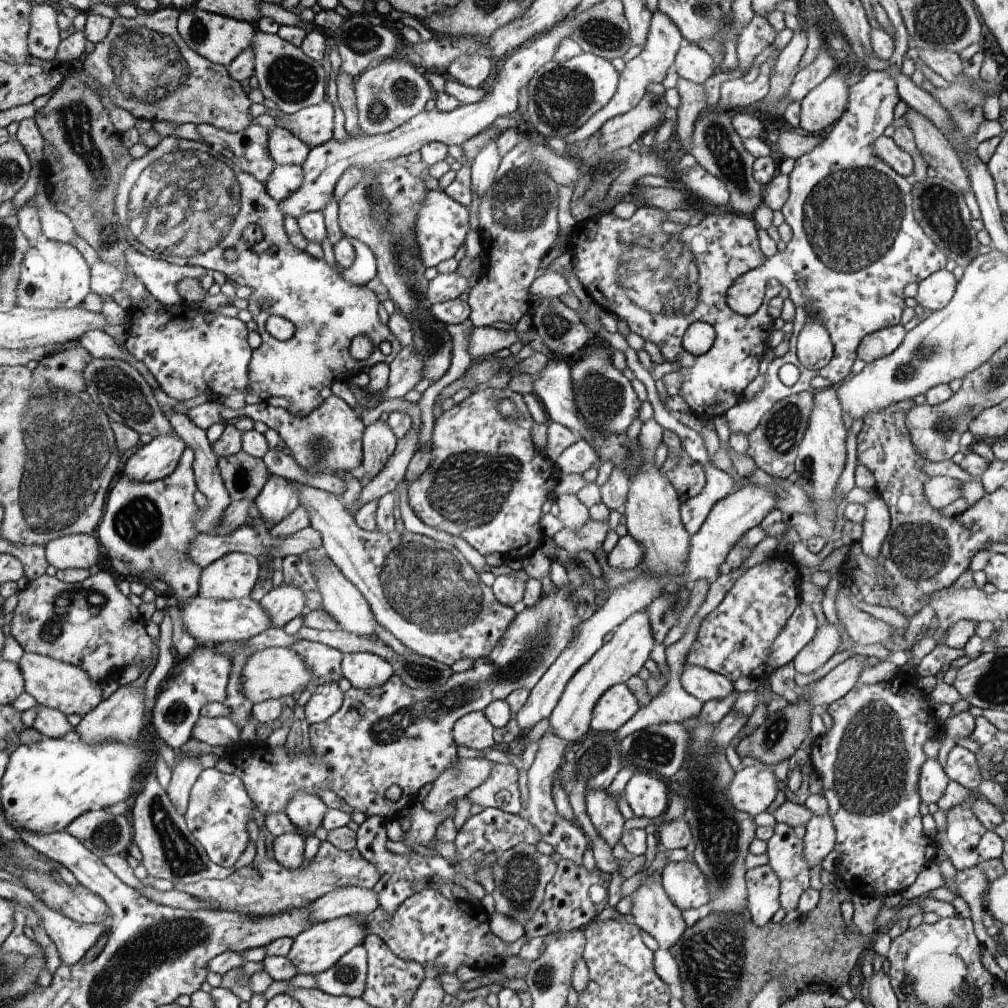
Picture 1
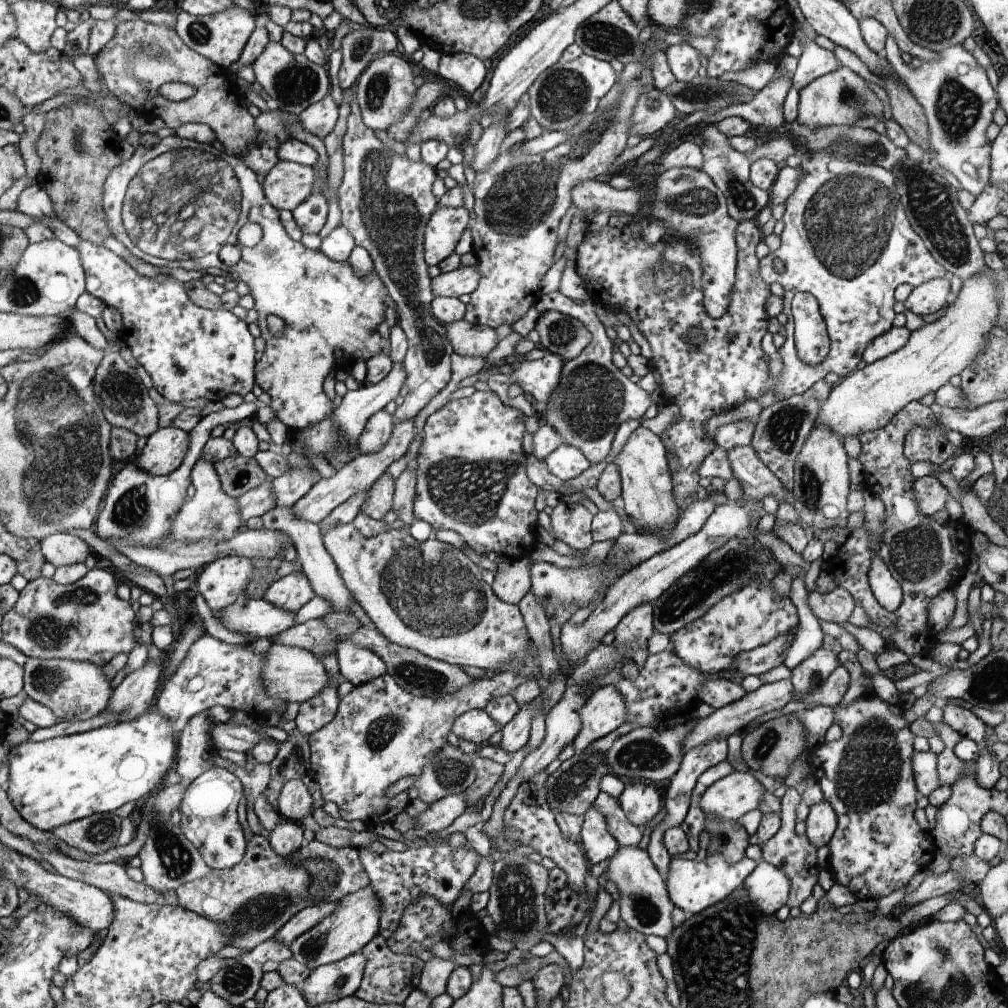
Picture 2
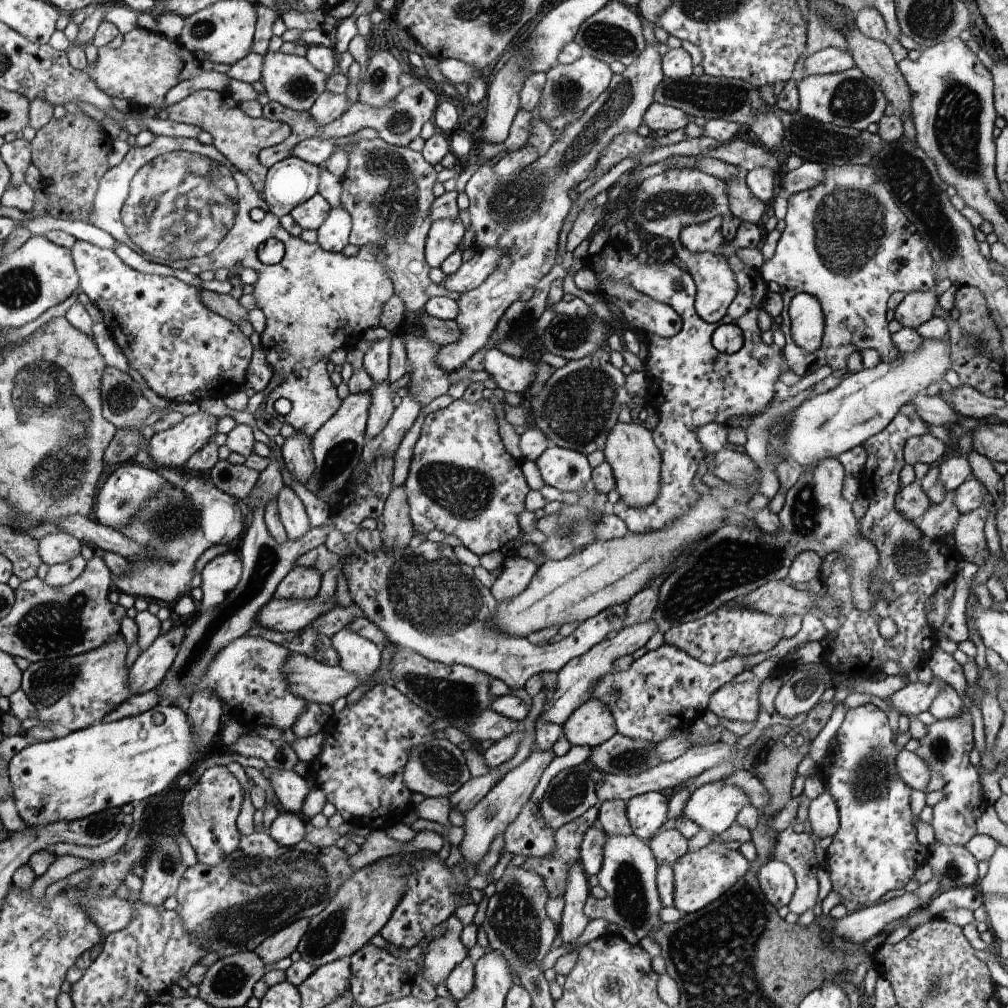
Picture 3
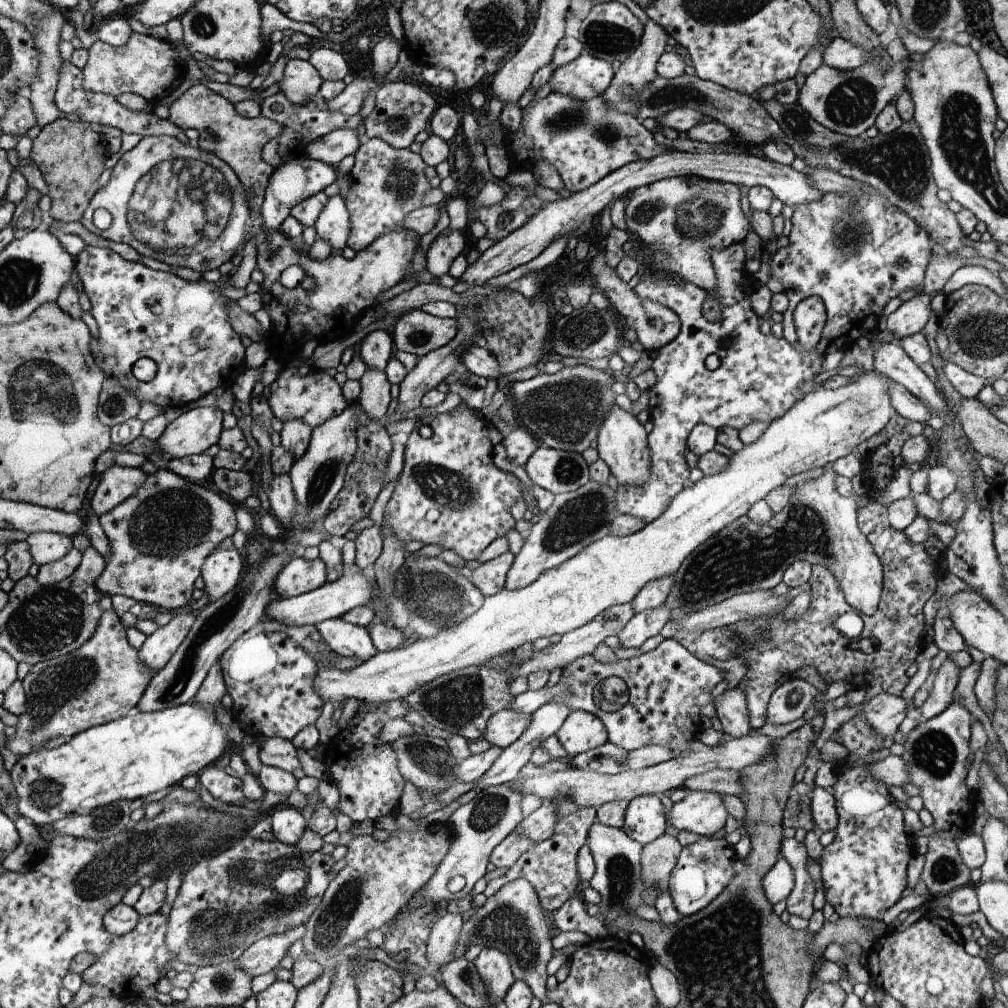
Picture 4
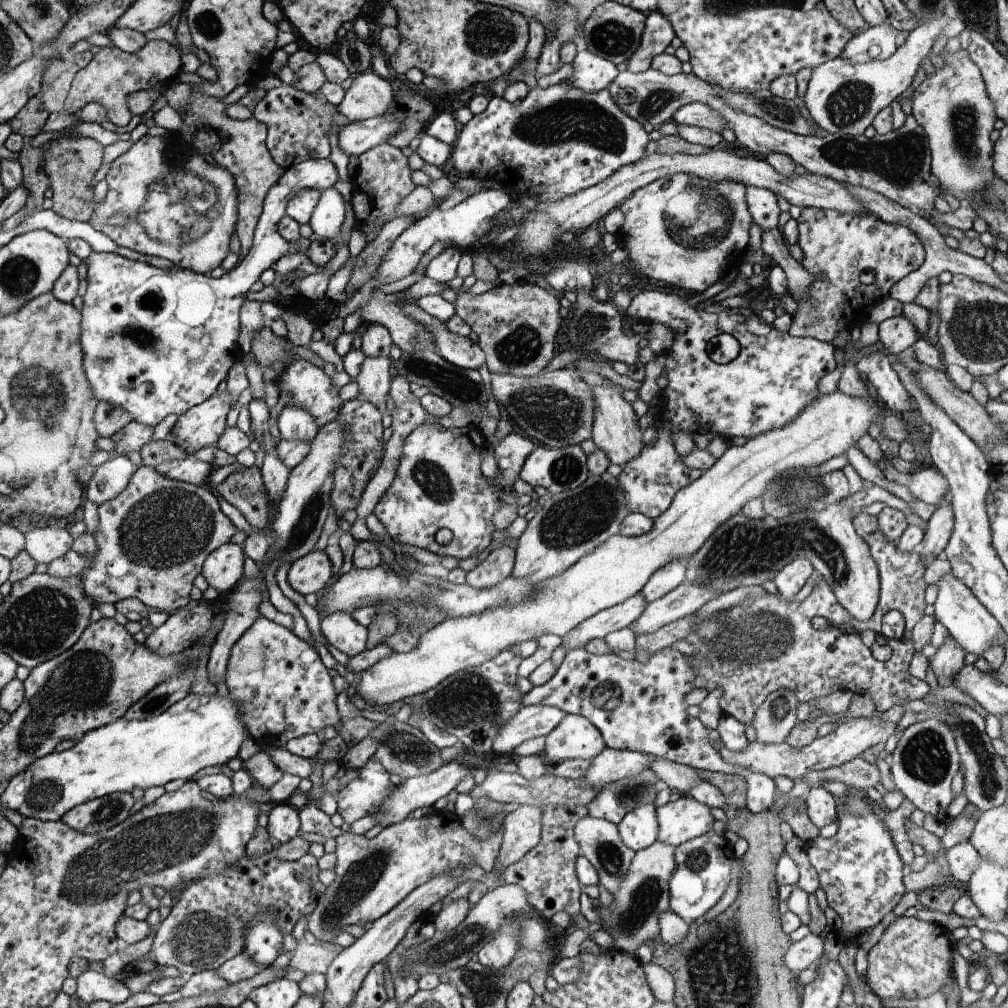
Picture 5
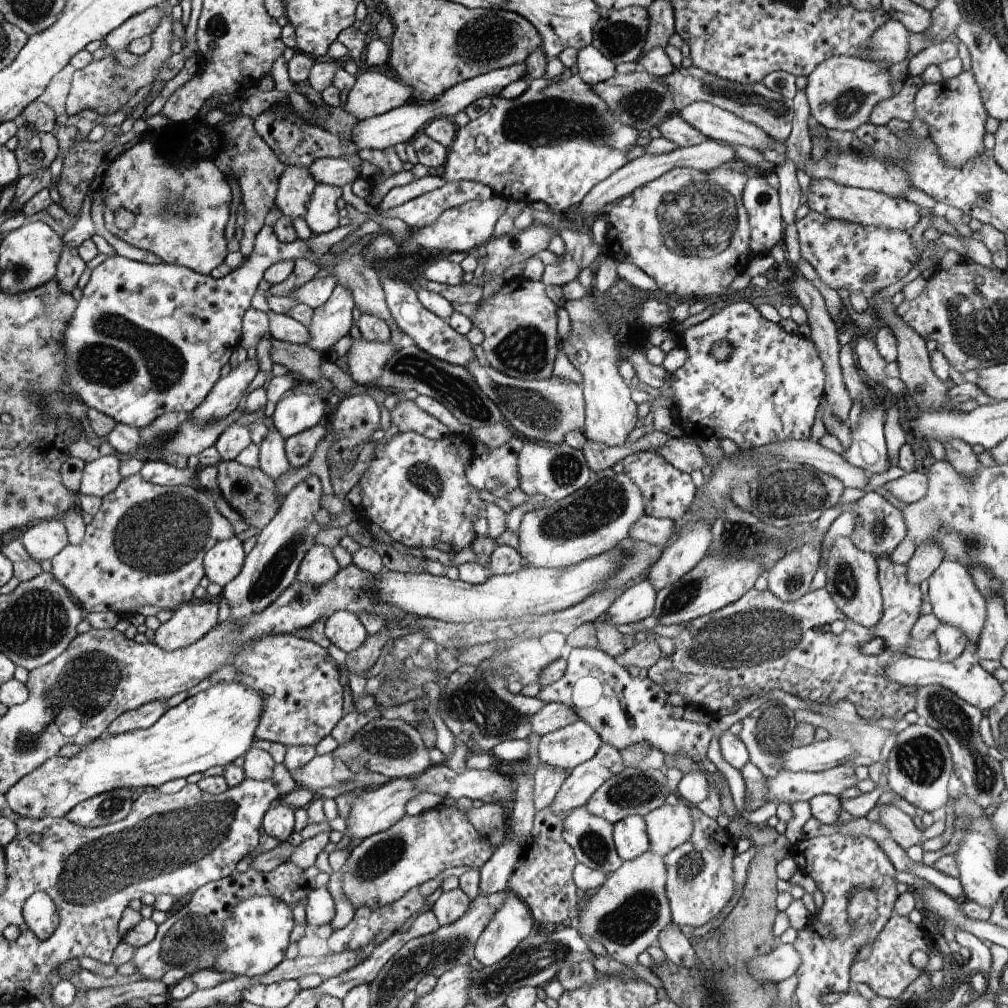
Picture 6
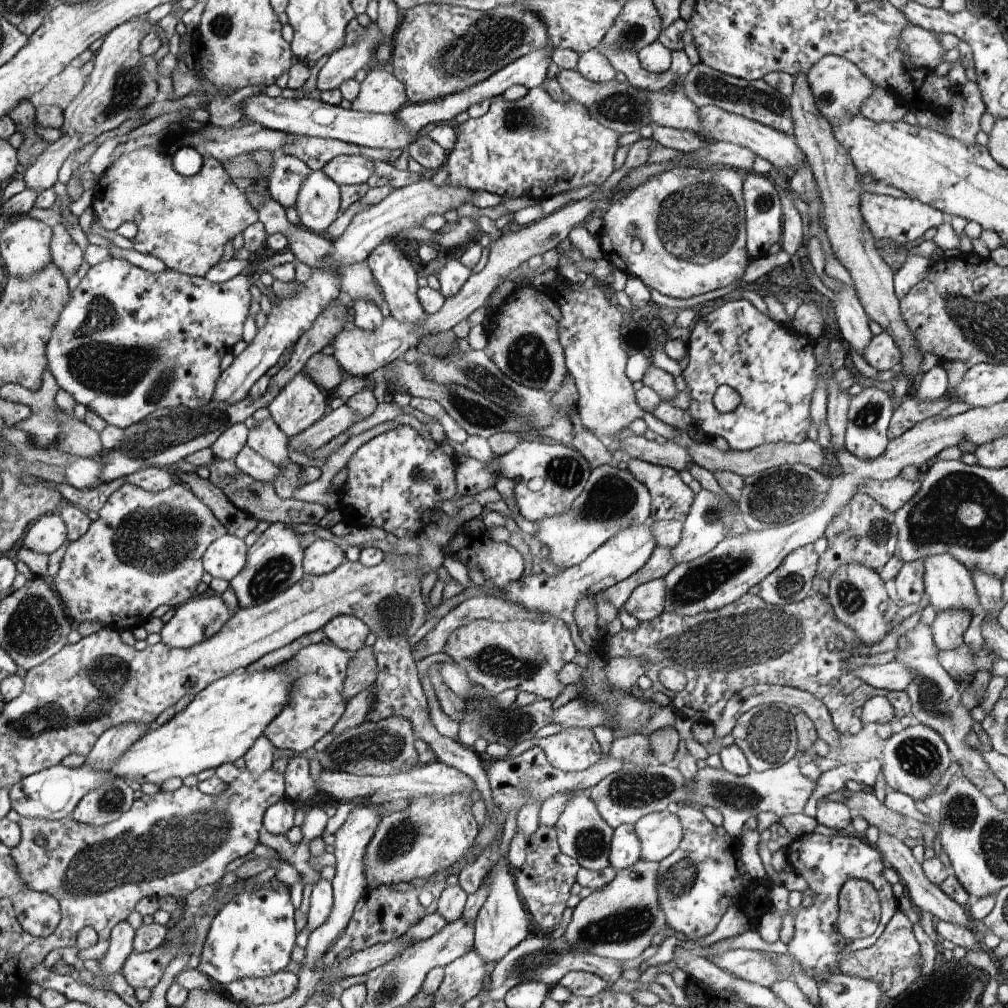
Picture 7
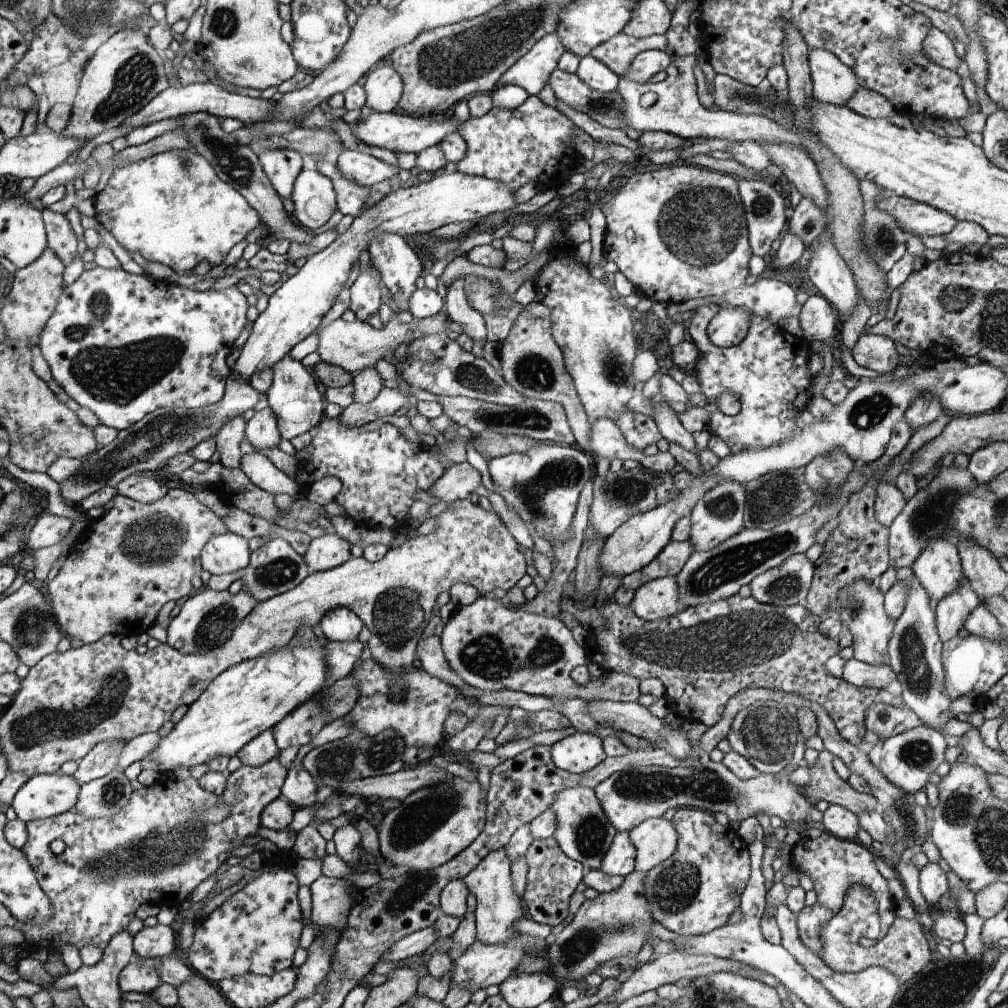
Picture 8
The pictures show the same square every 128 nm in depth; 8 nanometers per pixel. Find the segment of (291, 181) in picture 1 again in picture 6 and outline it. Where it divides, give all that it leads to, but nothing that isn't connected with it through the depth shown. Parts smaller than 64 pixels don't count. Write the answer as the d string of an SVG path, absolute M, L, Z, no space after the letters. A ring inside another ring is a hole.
M321 158L308 166L308 170L315 178L316 184L336 185L339 187L344 184L352 184L360 173L352 162L346 158ZM472 180L464 181L454 181L448 182L444 186L434 190L434 192L429 192L415 199L409 200L400 206L394 206L394 208L389 208L388 210L382 210L376 208L374 213L369 216L368 214L361 213L355 209L351 204L342 204L342 212L350 218L350 224L345 227L336 227L325 235L310 235L308 238L300 239L297 238L294 242L280 242L279 236L275 234L273 226L268 226L267 223L264 224L263 228L260 229L258 236L255 238L255 248L252 250L250 256L244 258L243 264L234 268L232 272L223 278L215 279L211 275L200 274L194 270L190 270L185 266L169 265L168 263L161 264L147 264L138 261L130 260L126 257L119 255L110 256L104 260L99 266L96 266L92 270L90 279L86 284L85 288L82 290L82 298L78 300L78 308L76 309L75 316L72 317L71 322L67 328L67 334L64 337L64 347L68 354L68 384L72 388L74 394L78 394L78 398L88 404L89 408L96 408L98 412L114 418L116 422L126 424L128 426L134 426L136 428L144 428L150 426L156 418L160 418L162 414L171 412L187 412L191 413L192 410L198 408L204 400L206 400L208 393L215 388L215 385L219 382L220 370L230 360L230 356L238 348L238 342L240 342L240 336L242 336L242 316L244 312L250 308L250 300L254 298L256 294L256 288L262 280L262 274L270 268L273 264L277 262L293 260L297 258L306 258L310 262L317 263L324 254L328 253L330 248L338 242L342 242L346 236L350 236L352 232L356 232L364 222L369 218L379 219L382 217L387 218L399 218L406 224L408 230L418 230L418 228L424 228L424 226L430 226L438 220L438 216L450 208L454 208L464 204L465 202L472 200L490 200L493 196L493 190L490 186L480 184L480 182L472 182Z

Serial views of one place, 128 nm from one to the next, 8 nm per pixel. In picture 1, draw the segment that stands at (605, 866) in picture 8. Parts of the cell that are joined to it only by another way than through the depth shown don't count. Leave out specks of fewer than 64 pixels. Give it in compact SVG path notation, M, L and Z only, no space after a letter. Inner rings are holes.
M635 770L628 781L622 798L635 816L659 821L668 808L670 790L664 780L652 773Z

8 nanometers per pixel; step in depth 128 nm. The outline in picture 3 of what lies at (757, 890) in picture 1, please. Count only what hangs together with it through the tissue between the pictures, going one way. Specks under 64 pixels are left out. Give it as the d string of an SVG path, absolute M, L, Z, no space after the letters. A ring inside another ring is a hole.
M775 861L766 862L759 869L758 877L760 888L764 891L764 896L772 906L786 906L796 888L796 882L792 870L786 863Z

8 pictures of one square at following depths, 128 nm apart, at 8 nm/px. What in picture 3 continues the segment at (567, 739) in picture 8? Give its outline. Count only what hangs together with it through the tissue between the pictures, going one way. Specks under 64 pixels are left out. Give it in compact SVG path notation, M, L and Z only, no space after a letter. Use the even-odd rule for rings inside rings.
M598 698L588 699L562 725L563 735L572 746L594 748L610 740L618 732L611 707Z

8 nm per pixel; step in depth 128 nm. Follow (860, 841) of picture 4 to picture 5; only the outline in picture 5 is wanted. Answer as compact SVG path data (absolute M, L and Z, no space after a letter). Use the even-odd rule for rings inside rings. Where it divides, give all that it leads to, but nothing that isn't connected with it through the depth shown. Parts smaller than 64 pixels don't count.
M848 790L843 802L837 806L839 820L838 830L831 838L823 838L820 834L813 837L808 843L806 854L810 864L818 872L820 887L826 893L828 906L840 916L842 928L836 932L838 939L844 944L852 939L852 933L856 930L868 931L880 921L886 921L886 914L895 909L895 906L906 894L904 886L904 862L900 854L896 852L896 846L892 842L892 836L888 828L884 826L883 813L875 814L872 801L864 790Z

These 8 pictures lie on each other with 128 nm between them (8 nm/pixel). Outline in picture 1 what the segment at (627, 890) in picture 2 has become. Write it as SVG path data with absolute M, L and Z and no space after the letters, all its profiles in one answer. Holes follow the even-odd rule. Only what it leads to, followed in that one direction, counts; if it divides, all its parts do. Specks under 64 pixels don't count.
M647 870L648 875L640 887L631 894L633 922L641 930L645 930L658 942L660 949L670 950L676 946L683 938L687 927L682 918L681 910L671 901L670 895L664 890L663 882L656 880L651 875L651 870Z

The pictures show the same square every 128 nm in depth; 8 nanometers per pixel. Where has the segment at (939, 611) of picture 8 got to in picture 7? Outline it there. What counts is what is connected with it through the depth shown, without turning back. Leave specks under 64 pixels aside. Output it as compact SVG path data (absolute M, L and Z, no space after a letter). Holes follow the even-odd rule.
M945 610L937 612L931 631L934 644L942 651L954 650L965 643L966 630L973 614L966 610Z

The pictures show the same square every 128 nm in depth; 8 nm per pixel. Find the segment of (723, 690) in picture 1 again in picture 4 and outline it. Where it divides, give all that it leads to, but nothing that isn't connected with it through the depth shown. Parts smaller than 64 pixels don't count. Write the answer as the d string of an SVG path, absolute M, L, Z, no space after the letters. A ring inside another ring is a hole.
M739 685L718 695L713 706L726 734L730 734L735 739L750 734L748 702L744 690Z

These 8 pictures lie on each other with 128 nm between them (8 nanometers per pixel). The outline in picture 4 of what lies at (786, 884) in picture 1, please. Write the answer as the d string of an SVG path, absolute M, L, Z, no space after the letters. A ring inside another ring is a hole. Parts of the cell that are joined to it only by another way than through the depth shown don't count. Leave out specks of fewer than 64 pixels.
M794 836L784 838L780 856L792 866L795 882L790 896L786 898L785 910L791 915L798 915L809 920L815 911L813 898L816 887L806 867L809 858L806 854L806 846Z

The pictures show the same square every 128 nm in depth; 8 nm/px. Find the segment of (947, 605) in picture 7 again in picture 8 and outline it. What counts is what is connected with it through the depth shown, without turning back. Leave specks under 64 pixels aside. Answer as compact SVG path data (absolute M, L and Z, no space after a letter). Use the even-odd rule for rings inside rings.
M944 538L931 542L911 567L929 598L938 602L952 594L964 578L958 549Z

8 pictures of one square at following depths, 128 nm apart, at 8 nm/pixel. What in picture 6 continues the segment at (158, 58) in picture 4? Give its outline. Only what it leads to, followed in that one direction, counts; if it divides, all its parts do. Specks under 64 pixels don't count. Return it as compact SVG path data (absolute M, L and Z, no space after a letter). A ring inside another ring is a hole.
M163 15L160 26L151 34L151 48L148 53L140 57L139 62L130 68L125 68L118 62L114 55L106 53L99 61L92 61L88 66L75 70L71 82L71 88L65 100L65 109L69 115L82 113L84 109L92 109L98 114L115 114L136 95L136 92L152 84L158 66L170 56L170 42L174 41L172 24Z

